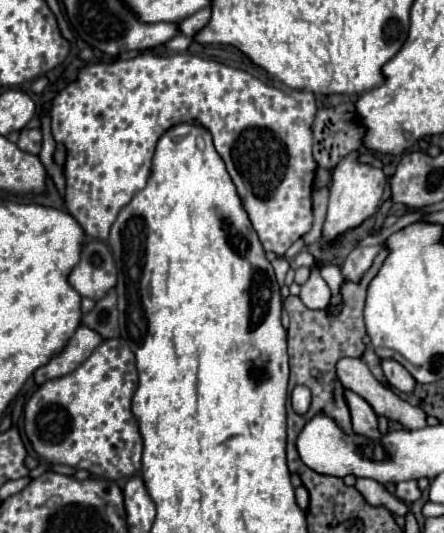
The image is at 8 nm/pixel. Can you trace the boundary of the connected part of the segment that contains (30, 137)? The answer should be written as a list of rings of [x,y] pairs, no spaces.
[[[38,128],[22,130],[20,140],[18,140],[18,148],[24,152],[30,152],[30,154],[38,154],[42,148],[42,132]]]

